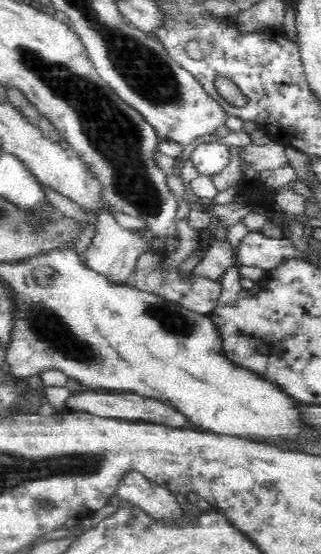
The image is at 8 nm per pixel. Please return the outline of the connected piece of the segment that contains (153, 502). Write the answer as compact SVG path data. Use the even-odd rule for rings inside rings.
M128 469L123 472L116 500L126 499L154 517L182 515L178 502L166 487L154 484L144 473Z

